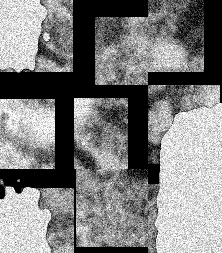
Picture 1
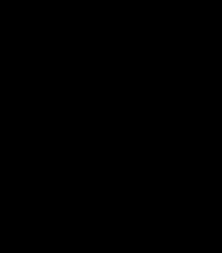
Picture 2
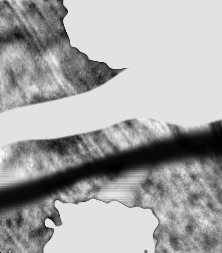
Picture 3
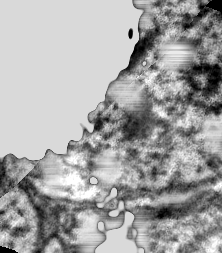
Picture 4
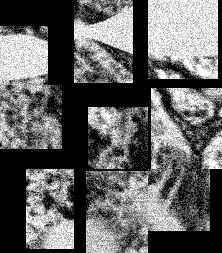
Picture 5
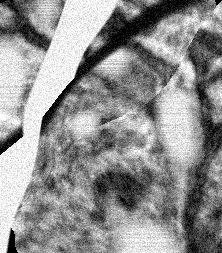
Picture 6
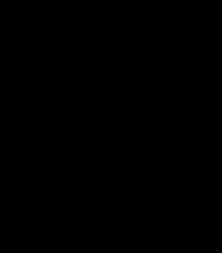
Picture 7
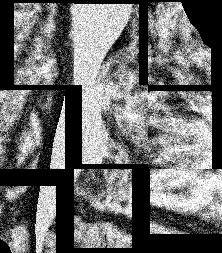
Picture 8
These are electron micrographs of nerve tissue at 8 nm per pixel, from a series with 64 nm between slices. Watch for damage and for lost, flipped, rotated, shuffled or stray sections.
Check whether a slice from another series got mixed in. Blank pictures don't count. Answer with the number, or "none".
none

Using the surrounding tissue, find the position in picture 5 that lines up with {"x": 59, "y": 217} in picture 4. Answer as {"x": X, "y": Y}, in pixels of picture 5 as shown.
{"x": 198, "y": 122}

